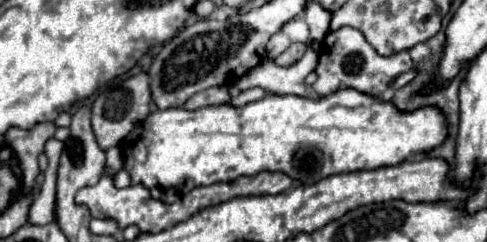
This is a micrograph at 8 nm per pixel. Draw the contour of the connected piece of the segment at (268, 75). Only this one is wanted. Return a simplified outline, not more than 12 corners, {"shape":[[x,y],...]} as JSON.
{"shape":[[307,49],[301,61],[279,67],[259,63],[237,81],[241,91],[261,87],[275,95],[305,95],[305,77],[319,55]]}

